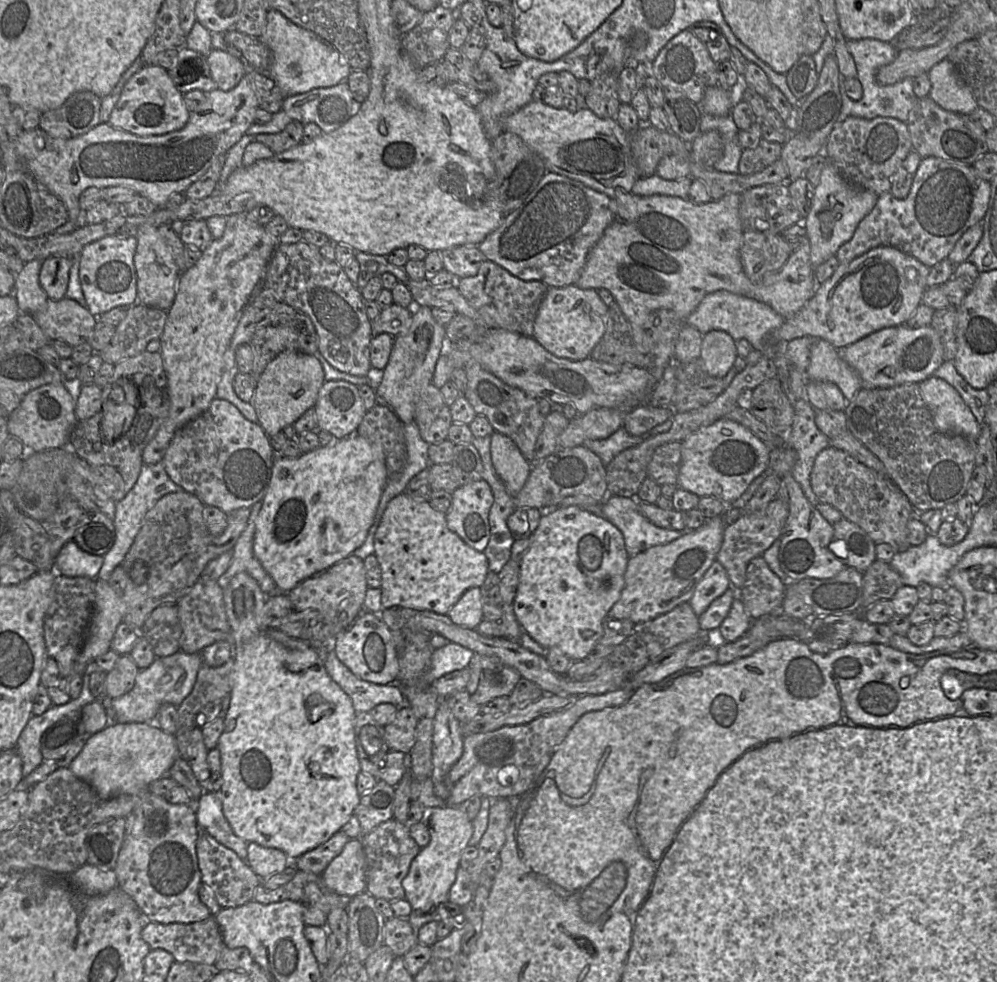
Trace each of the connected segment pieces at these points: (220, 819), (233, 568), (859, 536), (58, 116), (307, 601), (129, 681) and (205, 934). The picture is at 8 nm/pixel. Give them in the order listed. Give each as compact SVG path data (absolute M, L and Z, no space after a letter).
M204 791L196 800L195 813L199 831L204 831L214 837L220 844L234 851L247 862L247 845L232 830L222 811L222 801L219 792Z
M258 501L250 509L251 513L247 527L241 533L232 549L230 566L217 581L222 589L228 586L229 582L236 574L246 572L256 580L264 594L269 595L276 590L274 580L265 571L253 553L253 542L256 530L255 520L261 508L262 501Z
M844 517L833 524L834 540L846 543L847 558L843 558L846 567L854 568L862 574L877 560L876 543L858 525Z
M75 92L59 108L42 113L39 128L55 138L81 136L101 123L101 103L93 92Z
M349 555L320 574L300 582L287 595L295 611L316 610L322 624L331 625L336 632L343 632L364 611L364 599L368 585L363 560Z
M120 655L113 669L106 674L106 694L115 699L128 693L134 687L139 671L129 655Z
M211 915L209 918L194 923L169 923L145 921L141 932L142 938L151 949L164 949L171 953L176 962L192 962L214 965L222 948L220 927Z

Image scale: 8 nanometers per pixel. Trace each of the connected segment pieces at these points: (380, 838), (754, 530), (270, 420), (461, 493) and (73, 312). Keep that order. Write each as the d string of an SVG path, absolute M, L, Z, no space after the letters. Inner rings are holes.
M392 818L360 837L366 857L366 891L375 898L388 901L405 899L402 881L407 876L413 859L421 848L411 837L409 824Z
M776 497L765 509L751 514L743 514L736 521L726 526L722 545L717 553L716 560L727 571L732 586L731 588L739 591L743 587L746 580L748 564L752 559L761 556L780 538L788 514L788 503Z
M285 350L278 354L257 380L252 405L258 423L271 437L287 426L293 425L308 409L313 408L319 391L325 382L325 373L320 361L313 355Z
M484 480L462 485L452 493L447 526L478 552L484 551L490 538L489 512L493 502L491 487Z
M67 297L60 300L49 298L33 316L50 341L61 340L72 347L88 342L97 323L97 317L88 308Z

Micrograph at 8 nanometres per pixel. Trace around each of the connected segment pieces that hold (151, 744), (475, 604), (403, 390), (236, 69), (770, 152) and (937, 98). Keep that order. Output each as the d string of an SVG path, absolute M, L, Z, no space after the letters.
M109 722L103 730L87 738L83 749L68 768L76 777L90 784L100 798L111 799L122 794L144 793L153 781L169 776L171 766L179 757L175 735L164 732L156 723Z
M473 587L466 590L447 616L456 625L467 629L476 629L483 620L480 588Z
M422 306L413 316L412 326L405 336L397 337L389 362L376 390L377 404L388 406L403 424L415 421L416 403L433 380L436 364L446 339L445 326L435 321L432 308Z
M212 49L206 58L212 79L223 91L235 88L246 74L245 62L227 52Z
M761 138L754 148L743 149L738 174L751 175L770 166L781 156L783 145Z
M947 58L935 64L927 74L931 83L929 97L942 109L969 115L979 107L971 90Z

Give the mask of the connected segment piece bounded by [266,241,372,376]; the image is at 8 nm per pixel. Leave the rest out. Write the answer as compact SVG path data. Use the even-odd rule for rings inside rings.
M305 241L295 244L282 244L278 243L274 253L271 257L267 269L266 288L270 289L276 298L277 302L288 304L298 311L303 313L311 319L318 336L318 351L335 369L354 376L367 376L371 366L370 362L370 342L372 339L372 321L367 316L365 308L365 300L362 298L361 290L356 284L353 284L348 278L345 270L335 261L326 260L320 253L319 248L312 246Z

